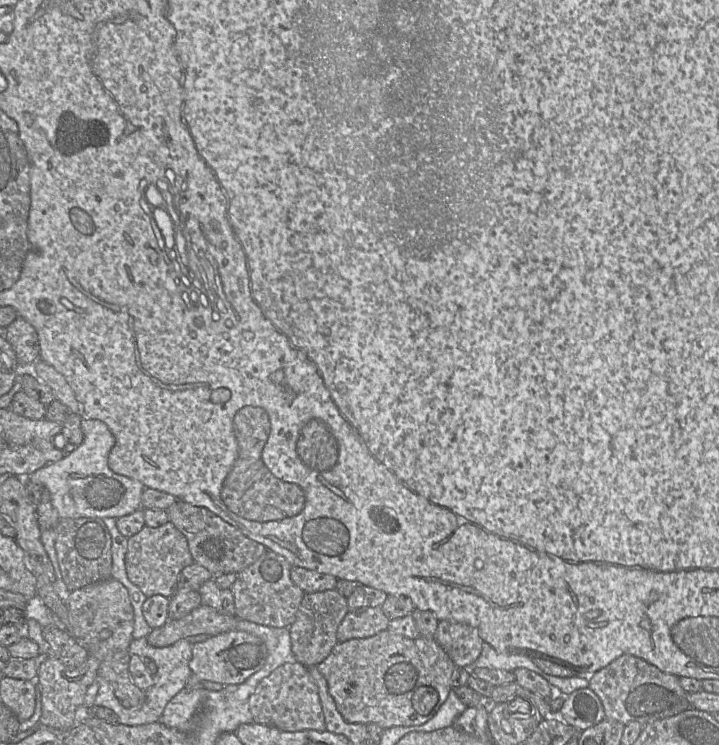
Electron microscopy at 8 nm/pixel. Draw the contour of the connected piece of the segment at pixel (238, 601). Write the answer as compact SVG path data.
M268 549L253 564L238 572L230 588L234 595L234 615L261 625L289 628L305 595L291 579L291 569L292 565L283 556Z

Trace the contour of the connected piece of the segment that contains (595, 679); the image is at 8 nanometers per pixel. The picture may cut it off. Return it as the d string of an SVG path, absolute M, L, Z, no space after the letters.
M630 654L621 655L606 667L592 674L588 687L601 700L605 717L624 725L633 721L647 724L652 721L677 715L691 707L687 699L687 692L680 685L679 677L664 673L647 661Z

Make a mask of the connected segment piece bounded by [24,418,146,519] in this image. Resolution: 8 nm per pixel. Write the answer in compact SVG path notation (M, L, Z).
M83 418L81 429L84 439L79 447L63 459L24 477L24 480L41 485L49 492L60 519L117 519L141 508L141 494L146 487L137 480L116 474L108 465L108 456L115 444L115 437L108 426L101 420Z

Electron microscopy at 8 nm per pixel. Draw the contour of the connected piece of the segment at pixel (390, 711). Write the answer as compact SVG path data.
M387 629L367 638L353 638L345 642L338 642L332 649L331 653L319 665L317 665L317 667L326 679L329 693L334 699L337 710L343 716L345 721L365 725L375 723L383 729L395 726L421 725L434 717L439 708L448 698L449 692L452 690L452 674L456 668L451 658L435 638L426 638L420 635L415 639L410 639L400 634L393 633Z

